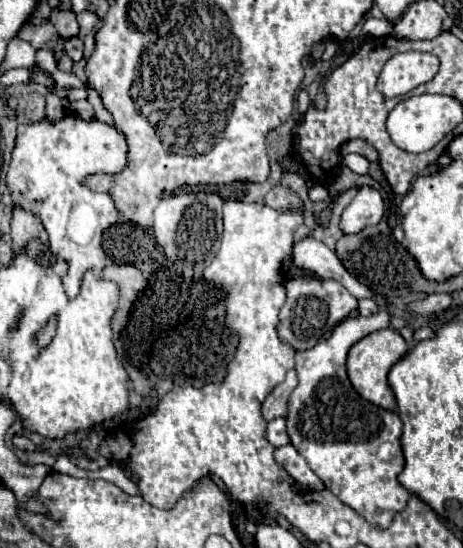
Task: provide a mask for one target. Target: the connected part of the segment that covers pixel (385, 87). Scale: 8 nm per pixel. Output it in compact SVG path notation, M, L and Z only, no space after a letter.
M400 52L394 54L378 76L378 90L388 96L402 96L416 86L430 82L438 72L438 58L428 52Z

